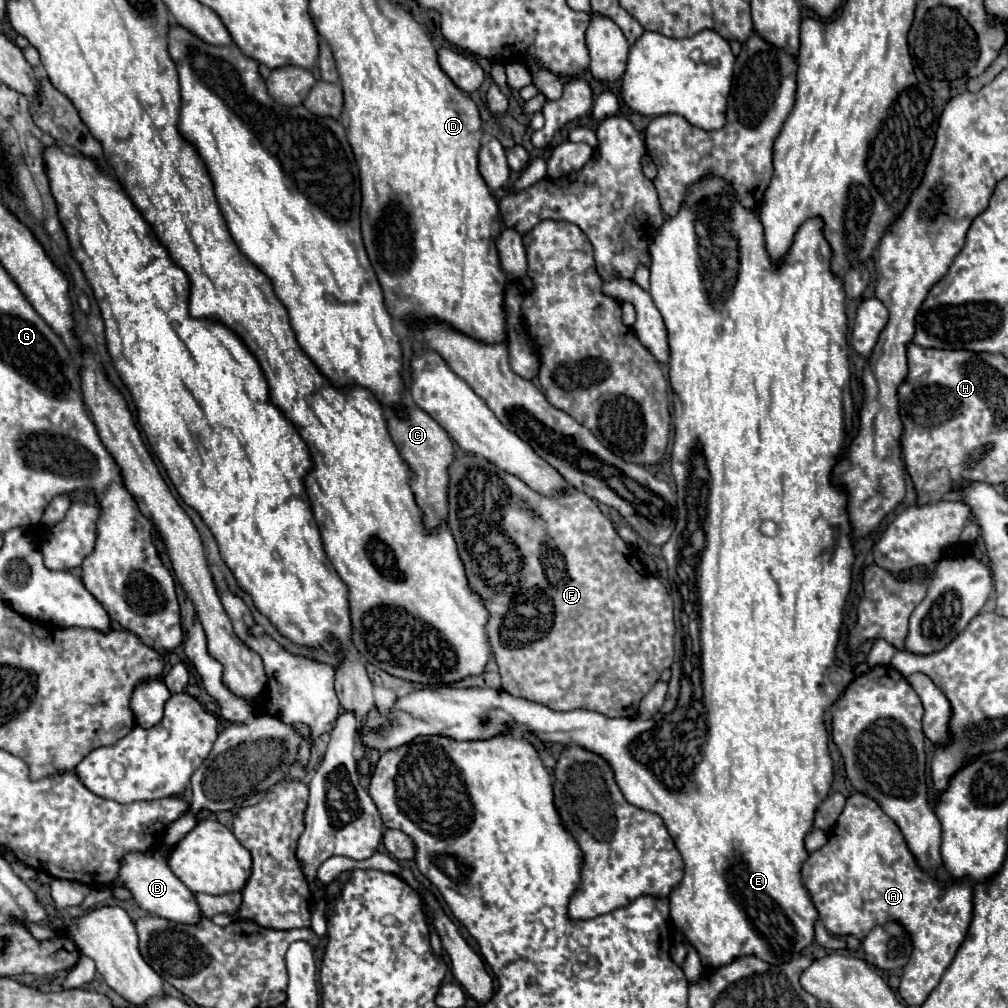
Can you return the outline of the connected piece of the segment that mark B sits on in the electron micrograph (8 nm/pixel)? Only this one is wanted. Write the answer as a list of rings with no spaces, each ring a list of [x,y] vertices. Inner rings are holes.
[[[130,852],[122,858],[122,868],[114,886],[124,886],[134,894],[134,900],[150,914],[166,918],[176,924],[200,924],[202,912],[196,902],[196,894],[170,870],[168,862],[158,852]]]

